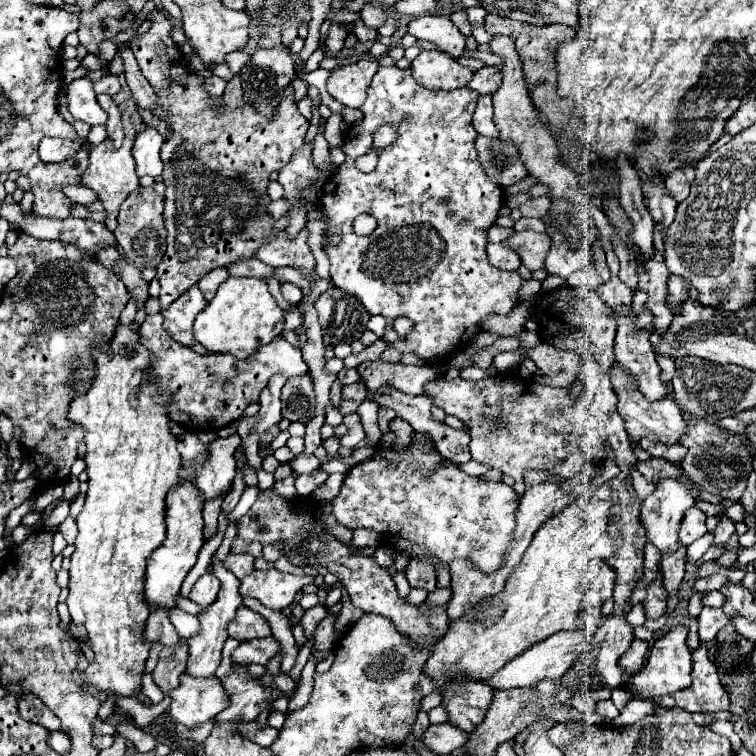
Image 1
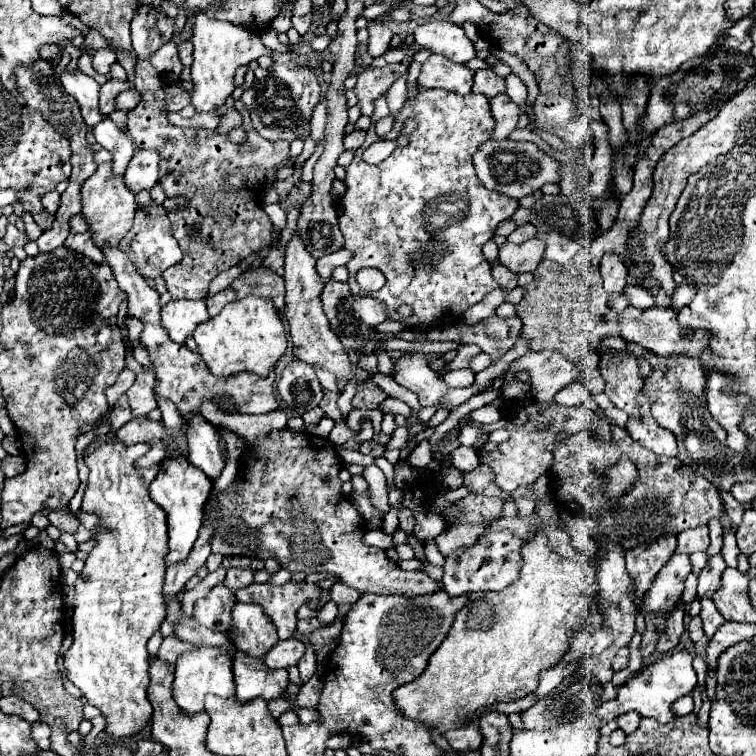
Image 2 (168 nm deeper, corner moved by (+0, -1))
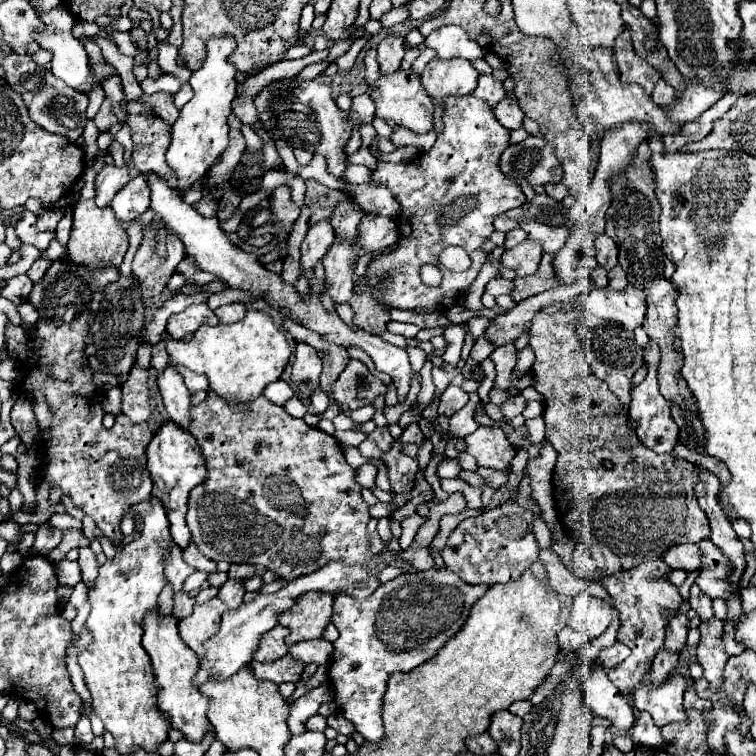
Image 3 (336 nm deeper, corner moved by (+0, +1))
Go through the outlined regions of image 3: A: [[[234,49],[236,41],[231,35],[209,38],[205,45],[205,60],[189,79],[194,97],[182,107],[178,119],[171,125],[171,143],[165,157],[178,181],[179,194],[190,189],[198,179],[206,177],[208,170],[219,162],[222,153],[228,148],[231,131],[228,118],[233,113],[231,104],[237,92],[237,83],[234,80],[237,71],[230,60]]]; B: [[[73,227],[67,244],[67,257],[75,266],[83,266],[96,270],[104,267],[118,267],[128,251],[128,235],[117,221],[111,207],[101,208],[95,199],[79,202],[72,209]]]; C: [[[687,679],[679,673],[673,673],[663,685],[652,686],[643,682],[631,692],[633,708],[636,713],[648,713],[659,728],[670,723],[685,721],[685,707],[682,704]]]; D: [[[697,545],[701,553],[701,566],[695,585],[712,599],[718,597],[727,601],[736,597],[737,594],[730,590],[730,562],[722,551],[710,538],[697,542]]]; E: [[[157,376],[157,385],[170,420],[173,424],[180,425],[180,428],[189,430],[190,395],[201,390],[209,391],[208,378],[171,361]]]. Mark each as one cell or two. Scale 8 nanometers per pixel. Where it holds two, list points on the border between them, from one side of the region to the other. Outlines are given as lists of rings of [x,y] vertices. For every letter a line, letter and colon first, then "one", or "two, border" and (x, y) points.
A: one
B: one
C: one
D: one
E: two, border (169, 366), (172, 365), (180, 374), (190, 394)

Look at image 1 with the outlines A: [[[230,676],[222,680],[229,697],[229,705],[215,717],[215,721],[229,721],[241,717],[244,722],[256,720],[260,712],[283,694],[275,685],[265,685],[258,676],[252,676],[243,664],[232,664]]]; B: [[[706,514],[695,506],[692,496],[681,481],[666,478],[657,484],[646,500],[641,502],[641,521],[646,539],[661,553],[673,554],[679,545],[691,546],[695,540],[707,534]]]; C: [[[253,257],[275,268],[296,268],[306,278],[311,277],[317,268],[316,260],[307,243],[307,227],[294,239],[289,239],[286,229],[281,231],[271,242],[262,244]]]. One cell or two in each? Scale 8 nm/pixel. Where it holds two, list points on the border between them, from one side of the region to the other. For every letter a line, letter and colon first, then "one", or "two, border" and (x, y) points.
A: one
B: two, border (694, 506), (683, 515), (679, 525), (679, 544)
C: one

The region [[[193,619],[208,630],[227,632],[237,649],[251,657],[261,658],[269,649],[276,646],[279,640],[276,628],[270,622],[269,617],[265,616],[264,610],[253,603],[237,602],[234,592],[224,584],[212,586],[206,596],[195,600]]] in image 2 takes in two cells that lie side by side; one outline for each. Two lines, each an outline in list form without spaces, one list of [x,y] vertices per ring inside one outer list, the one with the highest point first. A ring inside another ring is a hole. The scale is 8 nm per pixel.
[[[224,584],[212,586],[206,596],[195,600],[193,619],[208,630],[228,632],[231,626],[232,607],[237,602],[234,592]]]
[[[236,602],[231,617],[227,635],[238,650],[251,657],[261,658],[278,643],[276,628],[258,605]]]

